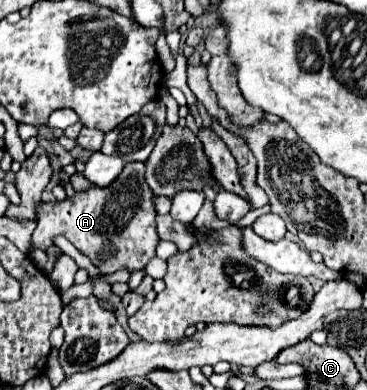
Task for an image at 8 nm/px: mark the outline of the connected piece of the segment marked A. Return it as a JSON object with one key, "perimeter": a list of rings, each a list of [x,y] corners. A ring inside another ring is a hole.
{"perimeter":[[[130,162],[124,166],[120,178],[112,186],[78,192],[74,198],[66,198],[56,204],[42,202],[38,206],[38,226],[32,234],[30,248],[46,250],[56,234],[64,234],[82,254],[86,254],[102,276],[126,266],[132,272],[146,268],[148,260],[156,256],[160,242],[156,234],[156,210],[152,204],[152,190],[144,180],[144,164]]]}

